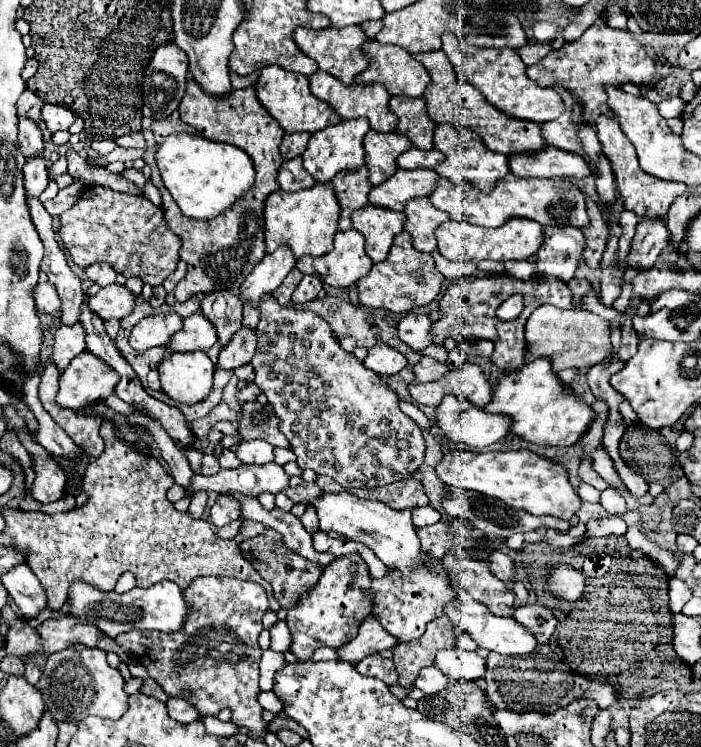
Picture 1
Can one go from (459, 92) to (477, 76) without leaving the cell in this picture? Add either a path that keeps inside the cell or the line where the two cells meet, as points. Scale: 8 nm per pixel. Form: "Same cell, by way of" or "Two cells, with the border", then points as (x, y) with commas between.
Two cells, with the border (451, 63), (451, 67), (454, 67), (455, 75), (464, 84), (471, 84), (471, 87), (477, 88), (488, 104)

